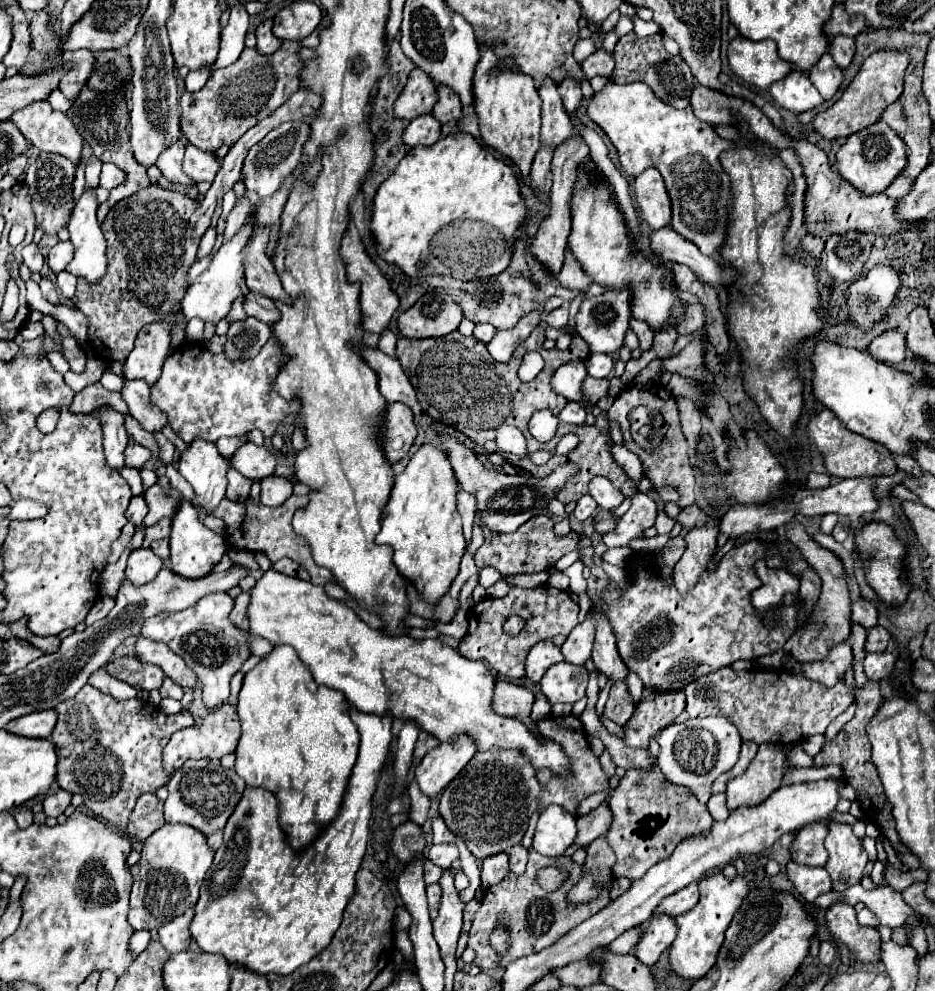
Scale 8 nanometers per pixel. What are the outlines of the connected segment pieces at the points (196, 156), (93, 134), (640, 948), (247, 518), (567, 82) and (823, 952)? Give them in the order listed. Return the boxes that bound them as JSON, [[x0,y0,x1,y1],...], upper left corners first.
[[184,145,220,183],[70,89,150,223],[634,915,676,967],[202,495,334,585],[558,77,582,115],[818,941,836,965]]

